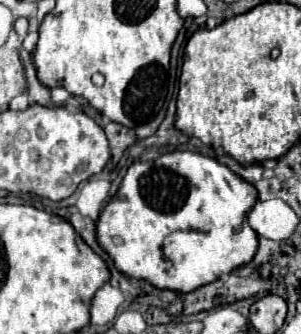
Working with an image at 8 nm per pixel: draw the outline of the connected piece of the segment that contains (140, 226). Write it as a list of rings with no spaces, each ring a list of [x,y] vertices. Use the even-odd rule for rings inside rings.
[[[176,150],[162,154],[154,162],[134,162],[128,168],[116,196],[98,218],[96,238],[114,260],[118,272],[148,280],[162,290],[192,292],[252,260],[258,250],[258,236],[248,226],[248,212],[256,200],[256,188],[236,176],[228,166],[198,152]]]

